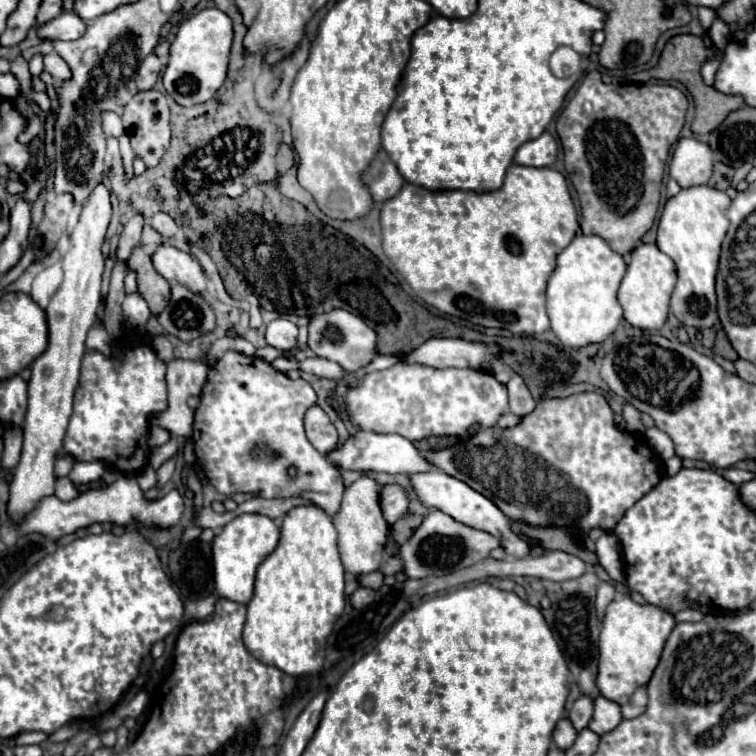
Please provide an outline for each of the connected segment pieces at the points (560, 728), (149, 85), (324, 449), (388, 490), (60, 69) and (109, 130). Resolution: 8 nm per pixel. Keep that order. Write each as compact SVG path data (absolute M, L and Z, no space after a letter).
M561 719L557 723L555 731L553 731L553 743L555 743L555 747L561 749L561 751L567 751L573 745L575 739L577 739L577 731L571 725L571 721L569 719Z
M153 53L141 63L141 67L137 71L137 91L149 91L155 87L159 73L161 73L161 65L163 65L163 61Z
M317 405L311 407L305 415L305 431L307 439L321 455L327 455L337 447L337 429L329 421L327 413Z
M383 485L381 487L381 511L385 513L385 521L393 525L399 517L407 513L409 499L407 493L399 485Z
M57 53L45 55L45 59L43 59L43 69L45 69L47 73L51 73L51 77L57 79L57 81L69 81L69 77L71 77L67 61L65 61L63 57L59 57Z
M109 111L101 113L101 127L111 137L119 137L119 135L125 133L125 127L123 127L121 117L117 113L109 113Z

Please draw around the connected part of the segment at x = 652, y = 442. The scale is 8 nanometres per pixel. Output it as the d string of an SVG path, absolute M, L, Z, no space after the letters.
M651 427L651 429L645 431L645 439L647 439L649 447L653 449L653 453L655 453L661 461L665 461L665 459L669 459L669 457L675 457L673 441L669 439L667 433L659 431L657 427Z

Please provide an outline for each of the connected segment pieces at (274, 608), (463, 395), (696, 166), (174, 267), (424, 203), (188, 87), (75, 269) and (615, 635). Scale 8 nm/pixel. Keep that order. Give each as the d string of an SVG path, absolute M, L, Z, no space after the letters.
M317 505L293 507L283 519L279 545L257 569L255 593L247 605L247 621L243 629L243 641L249 653L267 665L277 665L277 669L293 677L319 673L325 661L325 639L345 609L343 575L345 571L337 551L337 531L333 519Z
M397 363L385 371L367 373L361 385L347 387L345 405L351 423L361 431L399 433L409 441L419 441L431 435L463 437L473 425L495 427L499 417L509 413L507 389L491 373L475 369L435 369L429 365L409 365L409 363Z
M689 137L679 139L675 145L669 175L679 183L679 187L695 187L695 185L707 185L711 179L713 169L713 153L709 145Z
M161 245L153 253L153 265L167 281L177 281L199 295L207 293L207 275L199 261L193 259L187 251Z
M517 163L507 169L501 189L491 193L429 191L405 183L393 199L383 203L379 225L385 255L421 299L471 323L525 335L549 329L545 285L557 265L557 253L569 245L579 229L565 177L549 167L537 169Z
M201 9L181 23L177 37L171 45L169 63L163 73L163 85L167 93L183 107L193 107L205 103L217 93L227 77L229 53L233 43L233 23L231 17L219 9Z
M107 181L97 183L89 201L85 201L79 221L69 235L69 249L63 255L63 283L55 291L47 305L49 323L49 347L31 365L29 379L29 407L23 421L25 441L21 461L15 467L15 477L9 485L9 515L13 521L21 521L41 497L55 493L53 463L63 447L63 437L73 413L73 393L79 383L81 359L85 355L85 337L89 327L97 319L97 305L101 299L103 279L103 255L101 245L111 221L111 187Z
M625 593L621 599L611 601L603 615L601 635L599 635L599 677L597 687L601 695L609 701L625 705L633 691L647 685L653 669L659 663L661 649L675 627L675 617L657 605L639 605Z

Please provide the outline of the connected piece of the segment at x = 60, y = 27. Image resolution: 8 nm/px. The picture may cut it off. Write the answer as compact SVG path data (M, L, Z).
M61 13L59 17L37 25L37 35L39 39L63 39L63 41L71 41L71 39L79 39L85 33L87 23L81 21L75 13Z

